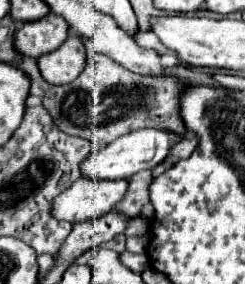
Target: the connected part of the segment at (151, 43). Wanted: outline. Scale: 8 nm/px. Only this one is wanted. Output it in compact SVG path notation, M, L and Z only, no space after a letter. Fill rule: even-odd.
M140 29L133 35L134 40L137 42L138 45L141 47L147 48L147 49L154 49L156 52L158 52L160 55L173 55L178 59L179 63L182 63L176 53L174 51L170 51L158 39L156 34L154 34L152 31L143 32Z

